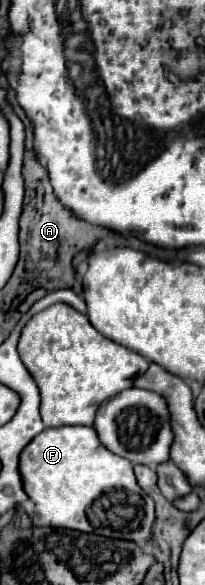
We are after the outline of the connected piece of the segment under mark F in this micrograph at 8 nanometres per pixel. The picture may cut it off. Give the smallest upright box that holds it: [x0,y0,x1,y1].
[19,425,155,545]

